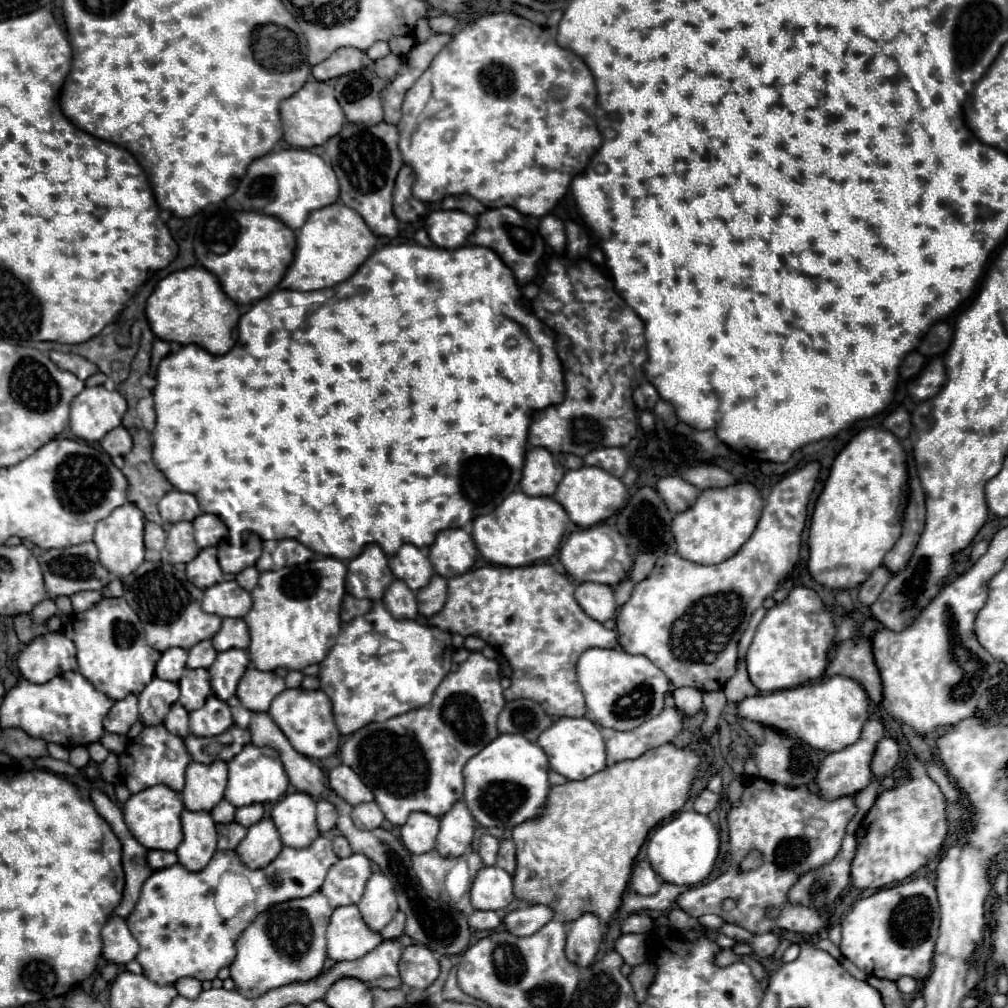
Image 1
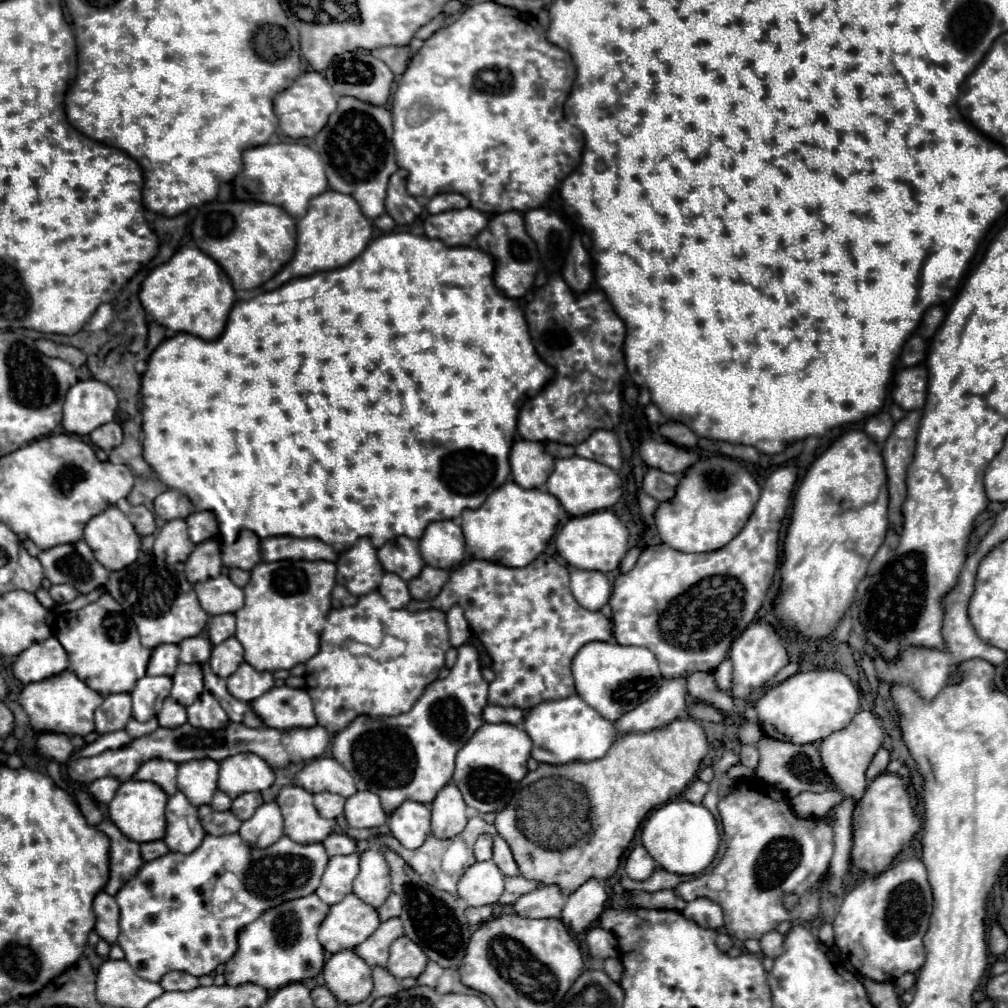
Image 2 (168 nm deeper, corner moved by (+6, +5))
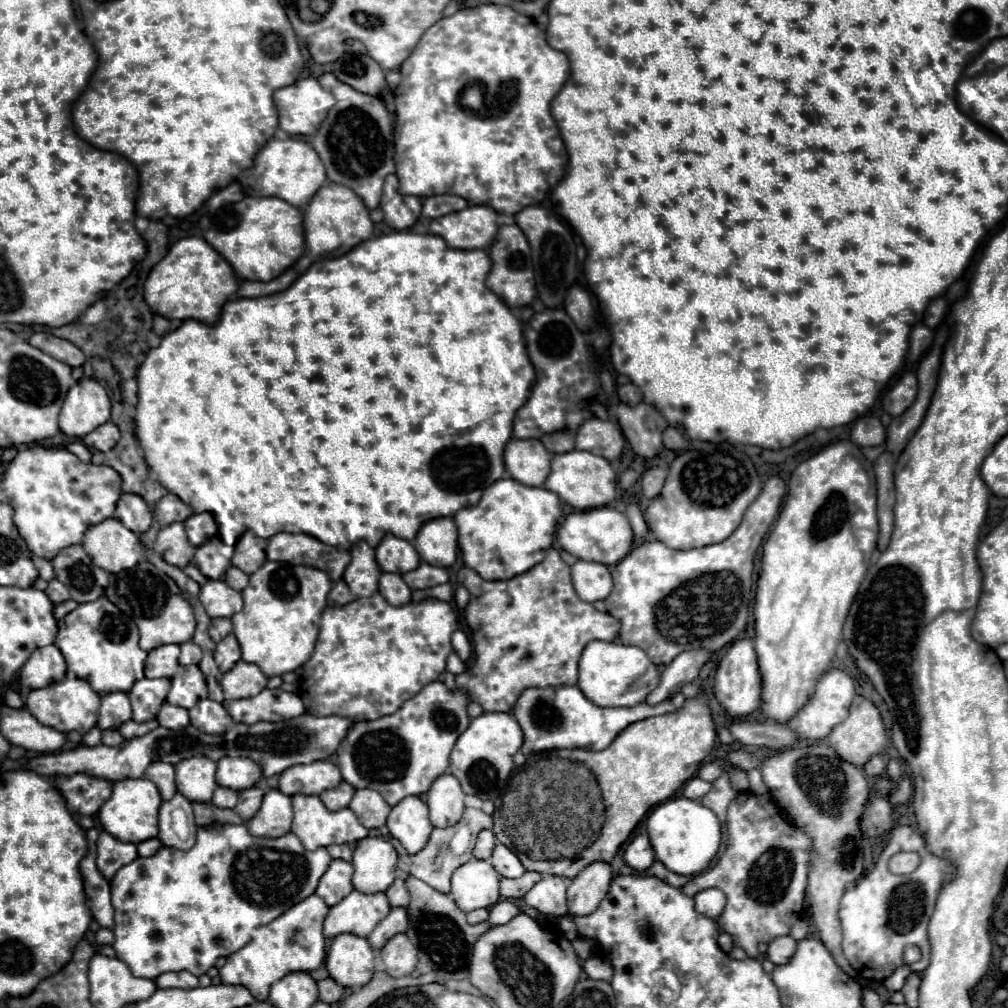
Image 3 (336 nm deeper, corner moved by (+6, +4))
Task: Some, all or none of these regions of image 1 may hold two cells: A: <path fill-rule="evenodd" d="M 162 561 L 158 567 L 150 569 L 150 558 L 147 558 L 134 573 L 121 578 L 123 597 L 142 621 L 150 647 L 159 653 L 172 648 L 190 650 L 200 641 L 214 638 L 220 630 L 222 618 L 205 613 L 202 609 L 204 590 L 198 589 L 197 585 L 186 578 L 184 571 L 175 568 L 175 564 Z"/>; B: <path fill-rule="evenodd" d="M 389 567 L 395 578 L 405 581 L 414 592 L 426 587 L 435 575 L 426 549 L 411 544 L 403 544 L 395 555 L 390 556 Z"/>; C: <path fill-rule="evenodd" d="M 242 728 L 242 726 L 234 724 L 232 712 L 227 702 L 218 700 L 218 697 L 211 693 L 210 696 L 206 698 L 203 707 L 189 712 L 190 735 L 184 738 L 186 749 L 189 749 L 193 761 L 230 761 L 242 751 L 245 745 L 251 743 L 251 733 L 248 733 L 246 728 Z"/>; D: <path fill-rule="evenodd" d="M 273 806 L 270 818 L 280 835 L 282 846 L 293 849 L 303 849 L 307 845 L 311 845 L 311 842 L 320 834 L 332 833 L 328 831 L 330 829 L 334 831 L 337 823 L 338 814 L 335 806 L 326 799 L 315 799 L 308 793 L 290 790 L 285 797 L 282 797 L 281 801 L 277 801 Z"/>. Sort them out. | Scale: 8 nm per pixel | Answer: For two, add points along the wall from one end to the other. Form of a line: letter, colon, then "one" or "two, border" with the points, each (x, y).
A: one
B: one
C: two, border (233, 724), (214, 736), (200, 737), (190, 734)
D: two, border (317, 799), (315, 802), (315, 823), (321, 833)

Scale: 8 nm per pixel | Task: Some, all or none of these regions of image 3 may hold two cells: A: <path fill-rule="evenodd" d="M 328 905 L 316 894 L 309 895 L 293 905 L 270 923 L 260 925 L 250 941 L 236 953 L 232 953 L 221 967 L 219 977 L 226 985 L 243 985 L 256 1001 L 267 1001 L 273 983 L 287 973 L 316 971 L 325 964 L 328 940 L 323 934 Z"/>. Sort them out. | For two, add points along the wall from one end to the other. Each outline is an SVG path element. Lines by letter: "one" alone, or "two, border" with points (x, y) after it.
A: one

